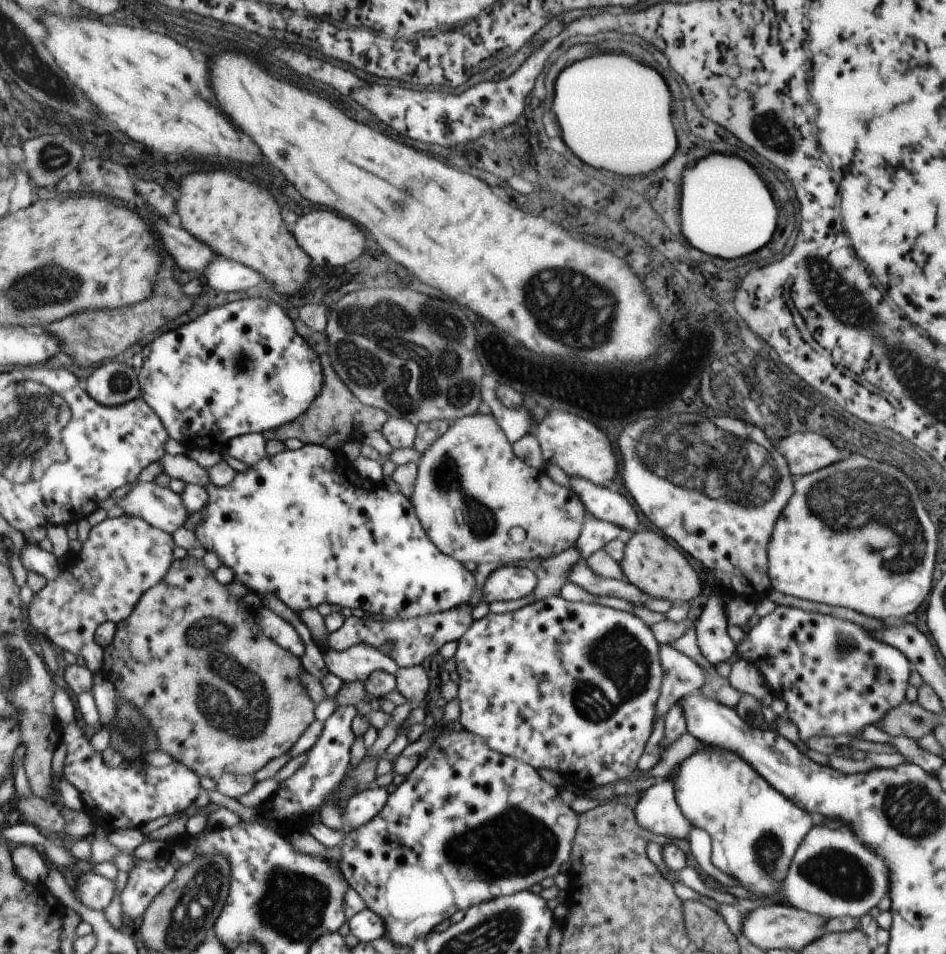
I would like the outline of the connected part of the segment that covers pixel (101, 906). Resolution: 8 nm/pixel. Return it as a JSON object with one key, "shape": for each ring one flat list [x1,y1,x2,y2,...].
{"shape":[[92,871,79,880,75,894,89,908,105,911,108,906,112,906,118,894,118,882]]}

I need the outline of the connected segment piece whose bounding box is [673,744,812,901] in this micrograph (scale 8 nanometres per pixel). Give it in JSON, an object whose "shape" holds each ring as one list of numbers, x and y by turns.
{"shape":[[706,744,702,746,705,750,692,754,679,766,673,784,678,807,694,827,708,832,711,837,711,862,714,867,730,875,756,897,760,897,757,900,774,897,783,888,786,872,791,868,790,862,793,862,792,854,797,852,796,848,801,846,800,842,805,840,804,836,812,826,810,813,792,803,733,751,708,747]]}

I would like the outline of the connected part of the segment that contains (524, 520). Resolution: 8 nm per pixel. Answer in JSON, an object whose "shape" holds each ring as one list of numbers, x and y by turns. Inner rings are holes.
{"shape":[[479,412,474,415,469,415,460,418,458,421,450,424,449,430,444,432,441,438,438,438,422,455,417,462,417,478,413,487,412,495,409,497,409,502,414,506,417,514,417,518,421,522,421,526,424,527,425,534,429,536,430,540,437,546,438,550,449,555,451,558,457,560,462,565,466,562,472,562,477,566,480,564,505,564,520,562,524,560,530,562,530,560,541,561,556,557,558,554,569,550,571,547,576,546,576,543,580,540,582,532,584,532,585,518,587,517,587,510,584,504,581,502,580,496,560,484,556,484,552,478,549,478,544,469,536,469,530,467,517,456,513,451,513,446,508,440,508,436,501,430,500,424,492,416,484,416],[515,526,520,526,526,531,526,540,515,544,510,540,509,530]]}

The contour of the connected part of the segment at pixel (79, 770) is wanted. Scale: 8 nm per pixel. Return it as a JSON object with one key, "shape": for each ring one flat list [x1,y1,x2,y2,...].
{"shape":[[76,721,66,728,65,744,68,746,68,755,64,776,80,790,85,812,93,825,106,832,133,830,162,816,180,814,188,810,202,794,201,776,179,761,163,768,144,768,140,763,128,768,109,766,103,752,94,747,88,729,80,728]]}

